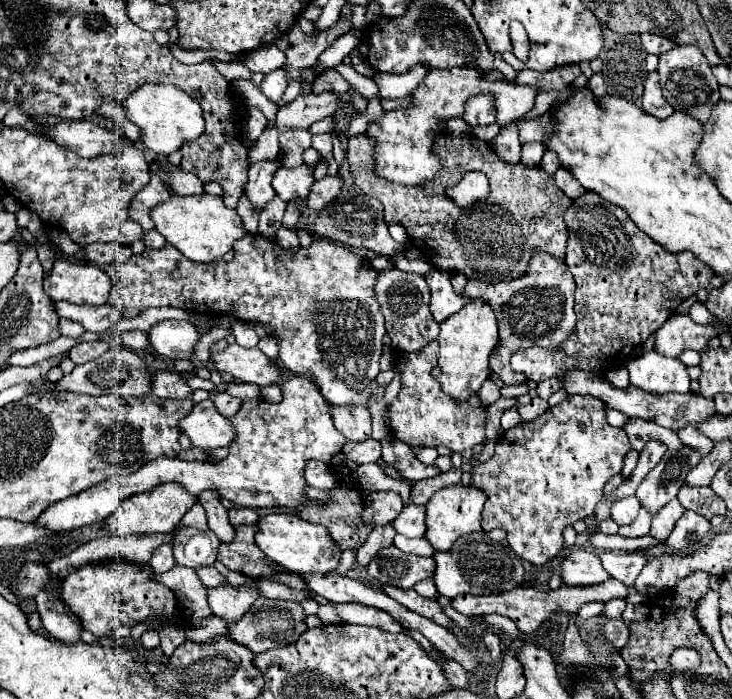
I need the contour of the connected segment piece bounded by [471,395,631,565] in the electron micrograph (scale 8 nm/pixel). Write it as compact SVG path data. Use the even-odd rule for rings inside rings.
M567 395L555 407L549 407L531 423L519 423L505 431L495 447L495 455L473 469L473 487L485 489L487 503L481 515L483 531L503 529L507 543L525 561L545 565L553 561L563 547L563 529L595 513L597 501L601 501L605 483L621 473L623 459L631 451L627 433L611 427L605 417L605 403L589 395Z

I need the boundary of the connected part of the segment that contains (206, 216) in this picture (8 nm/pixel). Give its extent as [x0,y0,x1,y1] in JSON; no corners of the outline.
[149,193,247,263]

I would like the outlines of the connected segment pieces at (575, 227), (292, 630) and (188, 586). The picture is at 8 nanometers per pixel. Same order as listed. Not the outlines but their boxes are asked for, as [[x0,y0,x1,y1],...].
[[510,193,713,383],[231,599,307,653],[155,565,211,619]]

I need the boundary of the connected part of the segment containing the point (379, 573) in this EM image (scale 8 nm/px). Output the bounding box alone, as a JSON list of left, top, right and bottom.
[367,547,433,589]

